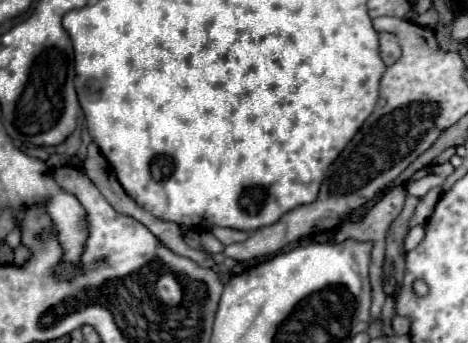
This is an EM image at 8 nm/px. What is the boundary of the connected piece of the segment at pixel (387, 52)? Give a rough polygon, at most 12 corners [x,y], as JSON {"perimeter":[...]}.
{"perimeter":[[379,34],[381,58],[387,66],[399,60],[401,48],[393,34]]}

